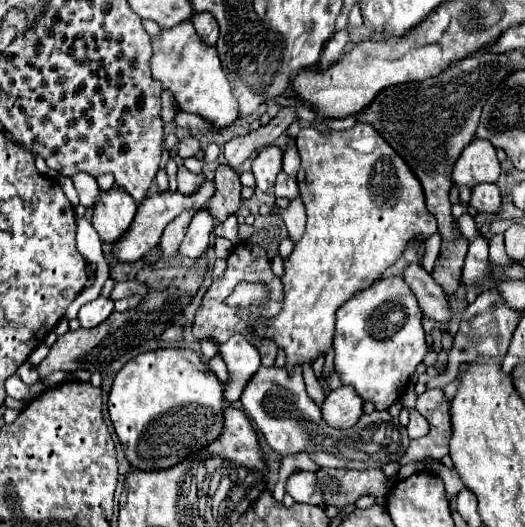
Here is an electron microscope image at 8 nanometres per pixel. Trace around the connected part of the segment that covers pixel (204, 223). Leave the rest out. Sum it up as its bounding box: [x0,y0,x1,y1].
[180,209,214,259]

